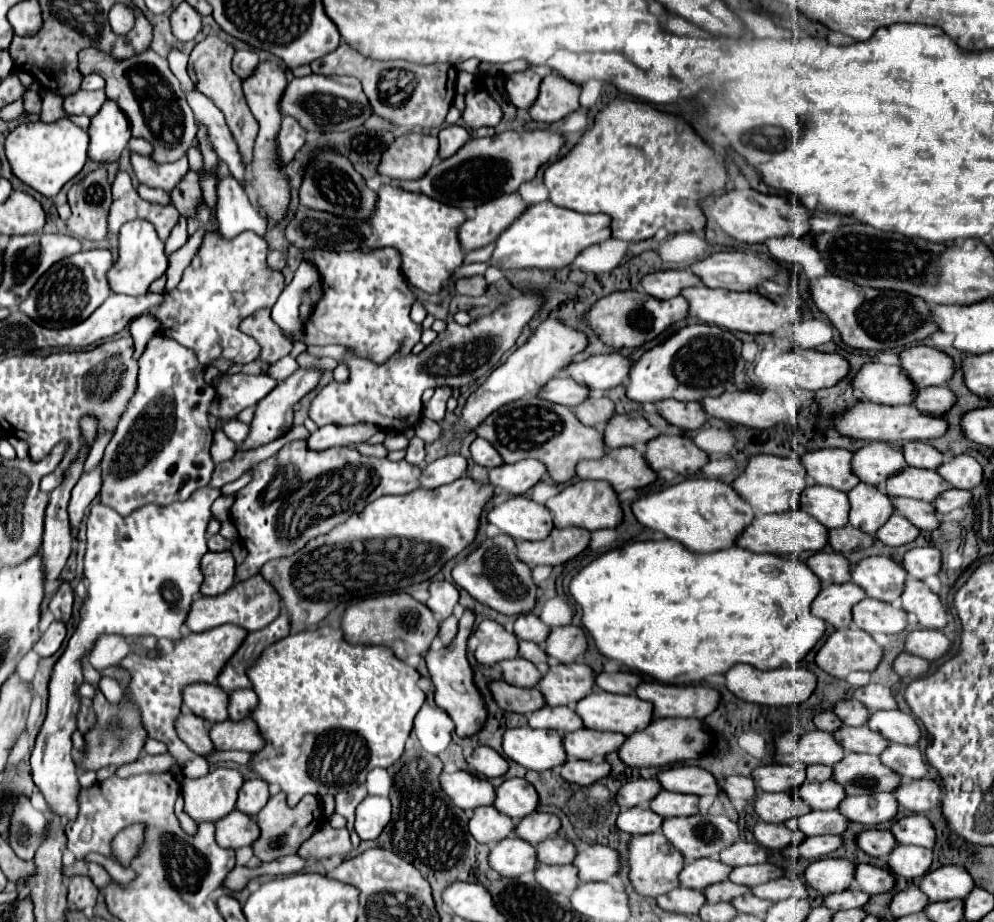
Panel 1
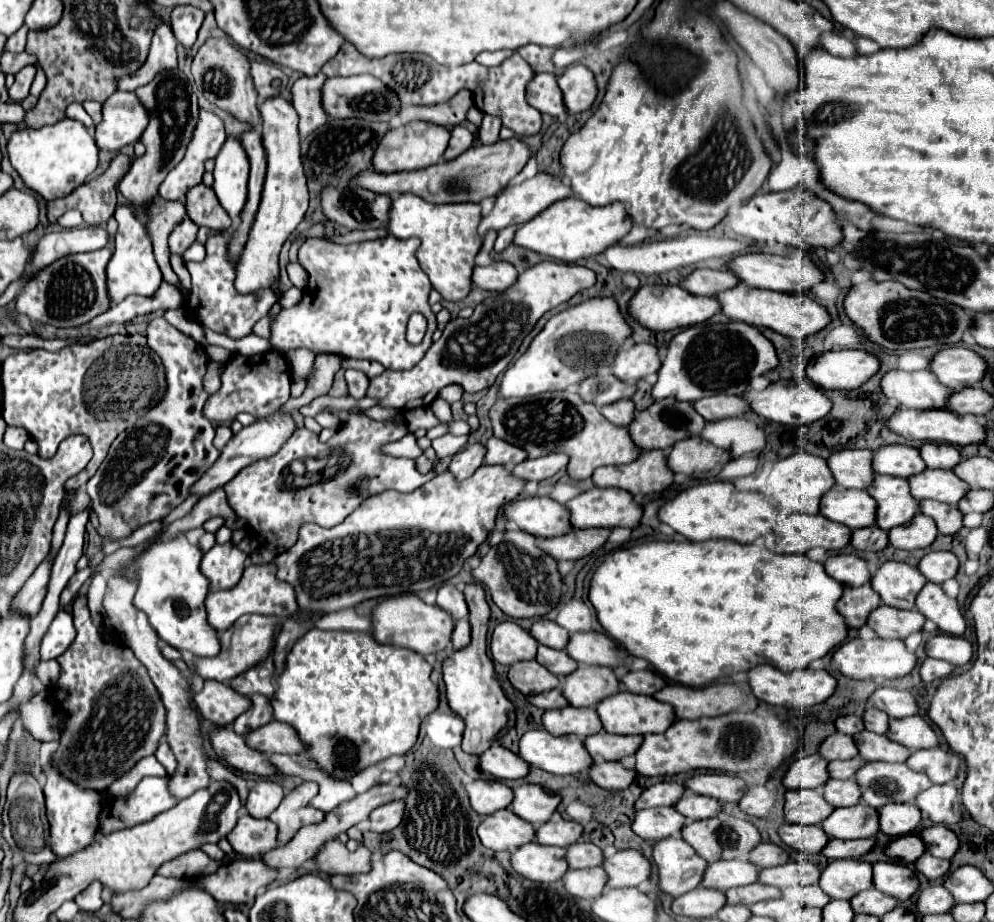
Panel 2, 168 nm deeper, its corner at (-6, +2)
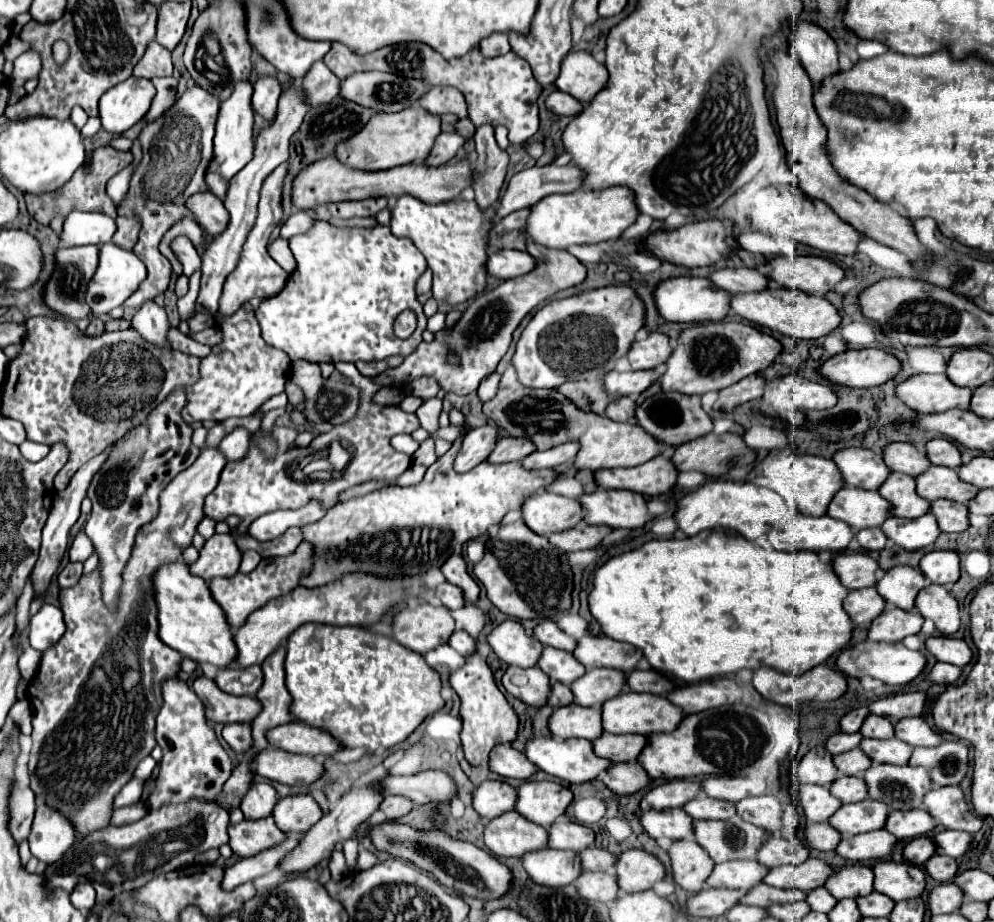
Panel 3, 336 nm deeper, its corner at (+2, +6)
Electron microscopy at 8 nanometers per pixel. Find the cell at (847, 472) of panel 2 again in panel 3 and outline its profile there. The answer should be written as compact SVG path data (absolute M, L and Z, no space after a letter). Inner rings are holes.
M845 448L833 456L835 464L843 472L845 486L863 490L877 490L891 470L883 462L883 456L867 448Z

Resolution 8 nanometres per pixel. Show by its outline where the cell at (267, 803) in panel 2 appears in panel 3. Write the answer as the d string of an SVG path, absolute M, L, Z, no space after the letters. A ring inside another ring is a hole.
M253 784L247 792L247 798L243 798L241 810L247 820L259 820L273 814L273 808L277 804L277 792L271 784Z

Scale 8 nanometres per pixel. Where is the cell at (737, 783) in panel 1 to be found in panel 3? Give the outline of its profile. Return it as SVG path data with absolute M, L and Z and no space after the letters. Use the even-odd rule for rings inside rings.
M765 794L765 796L751 796L747 800L741 800L737 802L737 814L749 822L749 824L755 824L771 834L779 832L781 830L781 816L783 816L783 806L781 802L771 796L771 794Z

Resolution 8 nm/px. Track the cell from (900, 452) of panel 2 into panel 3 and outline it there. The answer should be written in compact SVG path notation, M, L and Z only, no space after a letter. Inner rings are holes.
M907 442L889 444L883 450L883 458L885 458L885 464L891 470L903 472L903 474L909 474L909 476L919 476L931 466L927 454L917 450L913 444L907 444Z

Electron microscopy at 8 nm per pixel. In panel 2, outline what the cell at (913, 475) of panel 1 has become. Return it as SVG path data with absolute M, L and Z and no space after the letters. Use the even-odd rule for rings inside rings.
M925 468L925 472L909 476L907 482L909 482L909 488L911 488L911 496L915 500L931 498L931 500L945 502L945 504L951 504L951 506L957 504L969 492L969 484L959 480L953 474L953 470Z

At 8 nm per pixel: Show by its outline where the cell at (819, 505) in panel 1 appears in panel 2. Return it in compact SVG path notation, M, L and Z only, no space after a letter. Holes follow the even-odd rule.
M831 488L821 498L821 514L847 528L863 528L875 524L875 500L865 490Z

